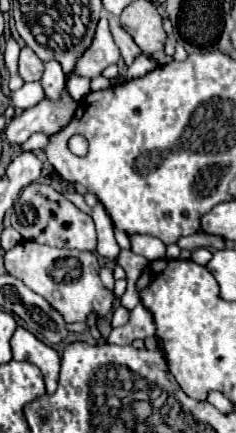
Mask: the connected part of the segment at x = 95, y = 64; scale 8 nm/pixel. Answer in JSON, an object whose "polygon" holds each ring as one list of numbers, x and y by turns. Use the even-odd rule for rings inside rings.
{"polygon":[[101,16,97,32,95,32,95,40,91,44,91,48,81,56,79,64,77,64,77,72,81,76,87,78,95,78,99,76,107,66,115,64,119,60,119,48,111,36,109,30,109,22,105,16]]}

